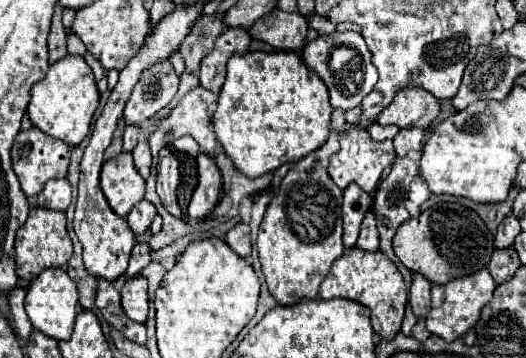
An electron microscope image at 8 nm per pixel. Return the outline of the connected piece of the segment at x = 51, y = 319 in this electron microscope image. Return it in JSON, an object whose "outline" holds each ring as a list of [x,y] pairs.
{"outline":[[[61,267],[45,269],[39,277],[35,277],[25,295],[25,311],[35,329],[45,333],[51,339],[69,339],[73,333],[73,323],[77,317],[77,287]]]}

